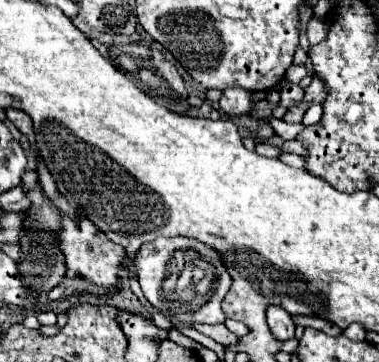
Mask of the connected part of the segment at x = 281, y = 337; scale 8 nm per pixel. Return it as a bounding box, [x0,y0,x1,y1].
[266,305,294,341]

